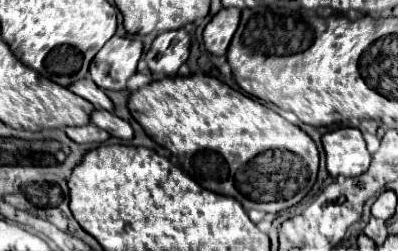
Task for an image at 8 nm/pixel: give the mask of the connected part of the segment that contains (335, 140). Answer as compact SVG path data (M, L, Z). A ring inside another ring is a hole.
M343 127L323 135L323 149L327 157L327 171L331 177L355 177L369 169L371 153L359 129Z

